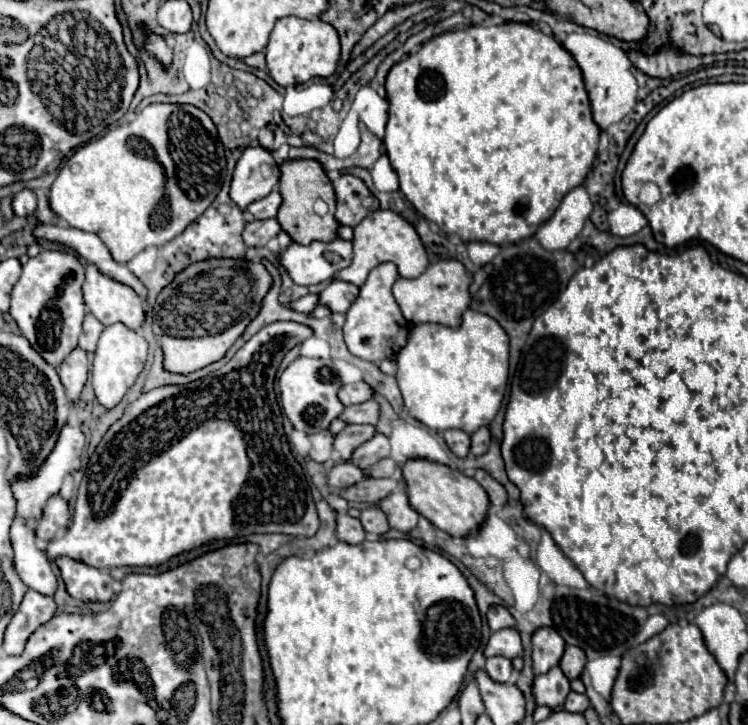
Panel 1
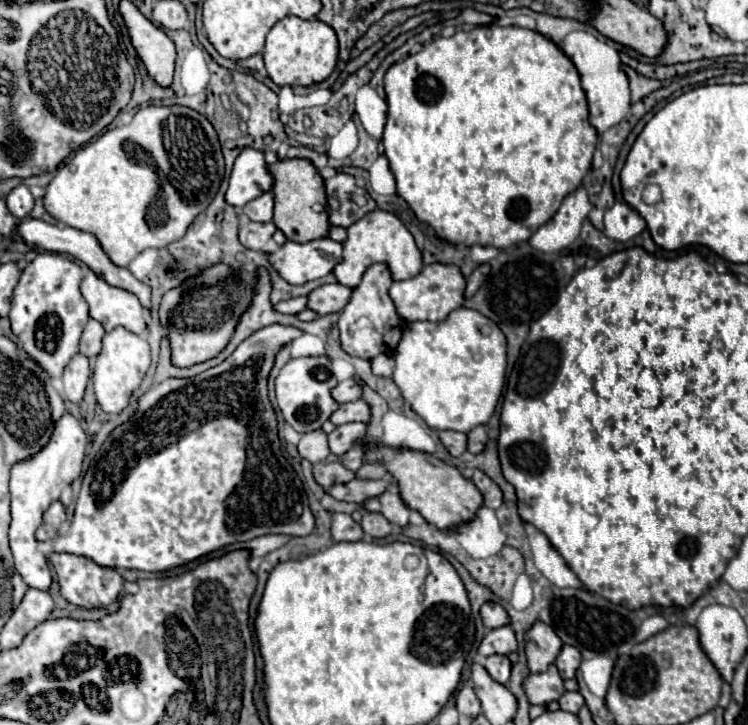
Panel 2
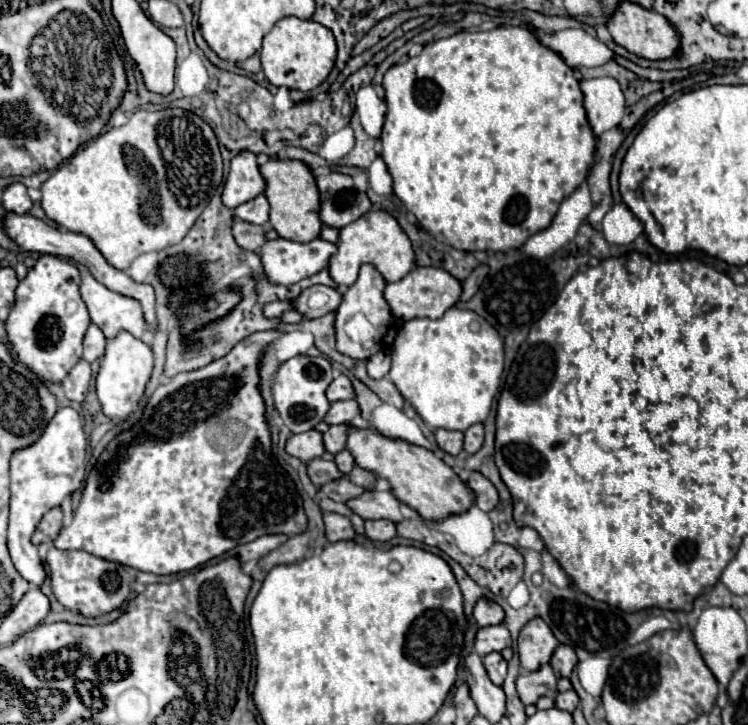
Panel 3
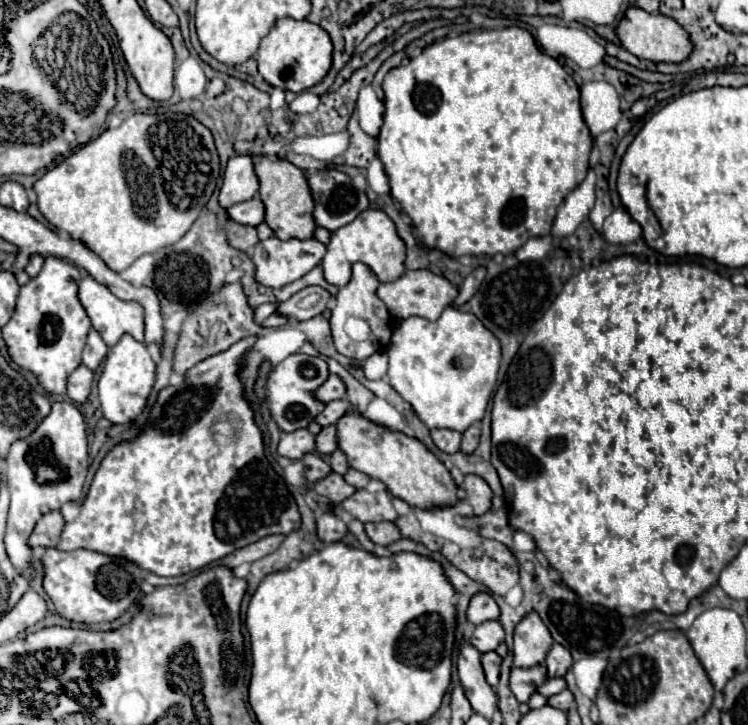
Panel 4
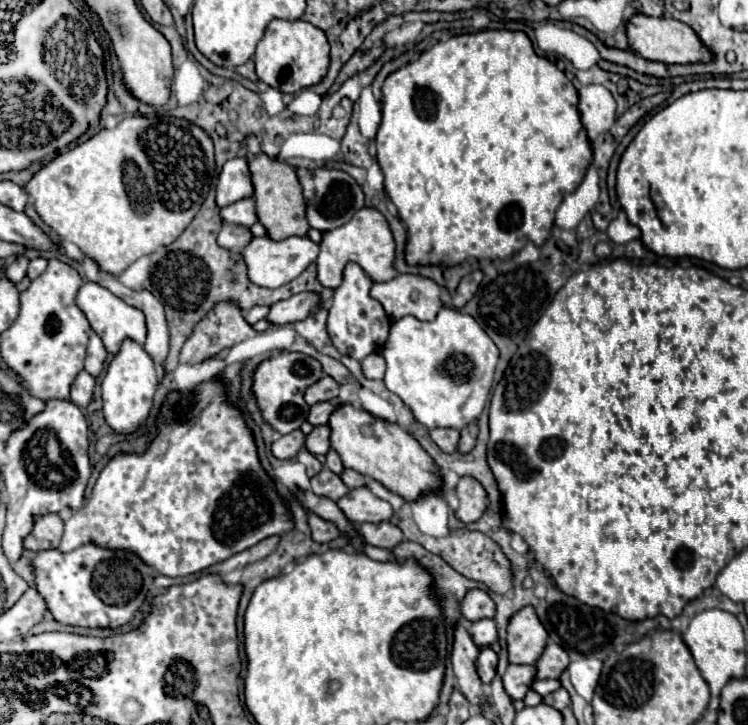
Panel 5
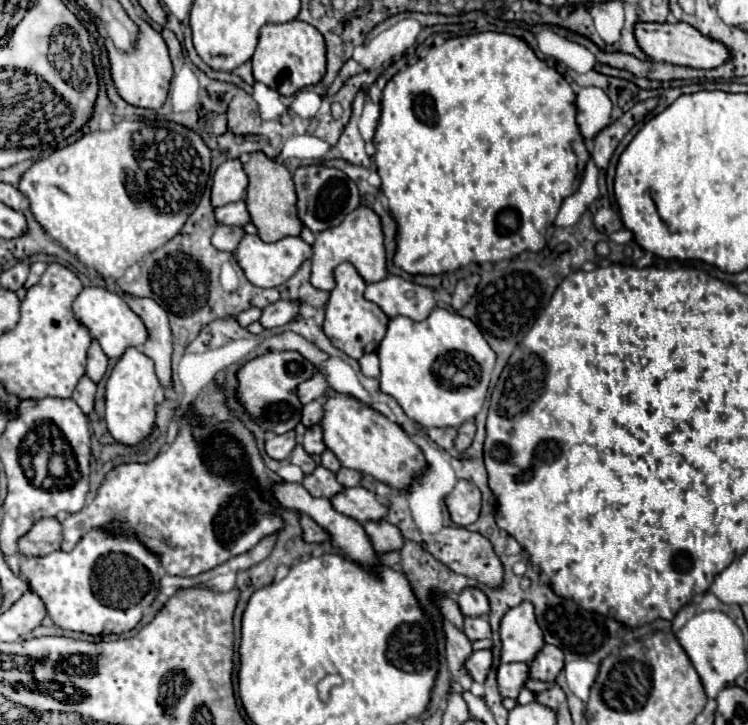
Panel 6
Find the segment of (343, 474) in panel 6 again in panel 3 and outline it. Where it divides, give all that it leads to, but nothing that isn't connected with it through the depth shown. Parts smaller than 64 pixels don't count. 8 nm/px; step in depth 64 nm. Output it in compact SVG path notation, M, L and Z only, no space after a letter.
M354 468L350 474L348 474L348 478L354 482L354 484L372 484L378 476L376 476L376 472L372 472L372 470L364 470L364 468Z

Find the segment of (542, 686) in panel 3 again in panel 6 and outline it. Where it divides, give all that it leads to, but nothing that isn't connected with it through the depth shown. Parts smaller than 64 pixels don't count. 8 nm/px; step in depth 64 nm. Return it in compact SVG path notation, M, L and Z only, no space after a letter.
M500 664L498 668L498 688L504 698L518 698L518 692L528 680L528 664Z

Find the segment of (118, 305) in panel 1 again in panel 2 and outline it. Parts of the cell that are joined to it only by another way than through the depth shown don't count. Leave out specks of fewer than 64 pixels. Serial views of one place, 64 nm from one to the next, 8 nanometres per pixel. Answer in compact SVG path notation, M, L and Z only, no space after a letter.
M92 270L86 272L80 290L90 306L90 316L98 320L106 332L110 332L116 326L124 326L134 334L144 332L144 308L132 292L110 286Z

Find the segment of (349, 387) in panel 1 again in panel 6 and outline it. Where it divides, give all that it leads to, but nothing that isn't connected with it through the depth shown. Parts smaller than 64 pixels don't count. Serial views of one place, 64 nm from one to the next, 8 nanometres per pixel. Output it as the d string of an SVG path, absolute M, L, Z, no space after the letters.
M316 374L312 380L306 380L298 388L298 396L302 404L308 404L312 400L324 400L328 398L328 394L332 394L332 388L322 374Z

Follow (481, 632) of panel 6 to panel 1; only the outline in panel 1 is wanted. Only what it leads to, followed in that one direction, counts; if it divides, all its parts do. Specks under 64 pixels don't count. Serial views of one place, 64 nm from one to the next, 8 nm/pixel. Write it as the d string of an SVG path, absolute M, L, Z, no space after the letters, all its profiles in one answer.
M504 628L498 630L490 636L490 642L484 650L484 656L504 656L504 658L516 658L522 656L524 648L522 648L522 640L516 628Z

